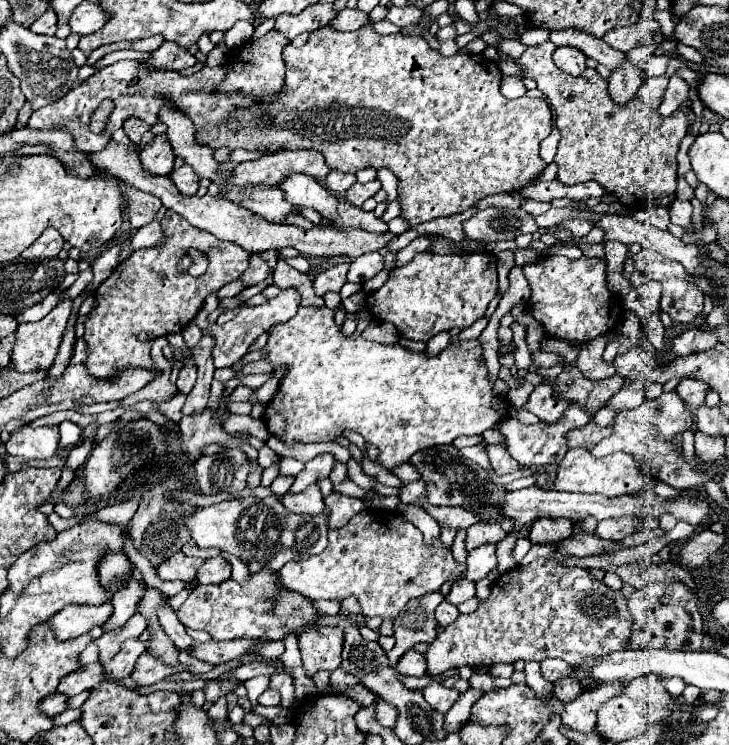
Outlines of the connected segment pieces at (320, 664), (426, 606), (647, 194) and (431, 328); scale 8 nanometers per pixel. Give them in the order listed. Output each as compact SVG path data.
M312 625L298 635L298 647L306 673L312 677L318 669L332 671L340 667L340 653L344 645L344 631L340 627Z
M440 591L428 593L418 599L410 599L394 621L394 639L396 645L388 653L390 665L394 667L414 643L432 643L436 639L436 617L434 609L442 603L444 595Z
M550 41L528 47L528 51L516 61L516 65L522 69L522 77L532 77L538 83L538 89L544 93L558 131L562 133L562 139L558 143L556 163L558 163L558 179L562 183L574 185L584 181L598 181L606 191L616 193L618 201L626 205L630 211L660 205L668 207L674 201L676 191L676 153L682 137L688 131L688 115L690 107L684 105L676 109L670 117L662 117L658 111L652 111L646 107L638 97L628 101L628 105L616 105L608 95L608 83L594 71L586 69L582 77L572 77L560 71L552 61Z
M416 253L416 257L390 271L388 281L366 297L366 309L380 321L390 321L406 339L428 341L452 327L464 329L484 317L498 287L496 261L490 253Z

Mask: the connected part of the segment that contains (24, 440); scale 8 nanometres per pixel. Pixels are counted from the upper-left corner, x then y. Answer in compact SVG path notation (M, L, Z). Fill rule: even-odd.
M24 425L10 433L6 449L10 455L24 459L48 459L56 453L58 441L60 433L56 425L46 425L46 427Z

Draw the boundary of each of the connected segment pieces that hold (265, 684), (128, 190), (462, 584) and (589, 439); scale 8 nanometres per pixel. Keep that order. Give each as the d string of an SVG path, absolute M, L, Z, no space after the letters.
M258 675L253 677L252 680L244 682L244 686L247 689L247 697L251 703L258 704L258 697L269 687L270 677L266 675Z
M124 181L118 187L120 187L122 195L126 197L126 217L132 225L132 229L140 229L140 227L148 225L154 219L156 211L162 207L160 199L156 199L154 195L148 195Z
M462 579L462 581L456 581L456 583L452 585L450 593L446 595L446 601L448 601L448 603L458 605L458 603L462 603L462 601L466 601L466 599L474 597L474 595L476 595L474 583L472 583L472 581L468 581L468 579Z
M588 423L580 429L574 429L570 435L568 435L568 445L570 447L584 447L584 449L592 449L600 439L604 439L606 435L610 433L610 427L606 429L600 429L596 427L594 423Z

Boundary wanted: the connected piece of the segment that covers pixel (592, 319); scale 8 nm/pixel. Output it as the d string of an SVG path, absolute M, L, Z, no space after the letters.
M548 255L524 265L524 275L532 289L530 311L534 319L540 319L550 337L586 343L614 330L622 317L623 308L617 301L620 299L606 285L606 259L582 255L574 261L564 255Z

